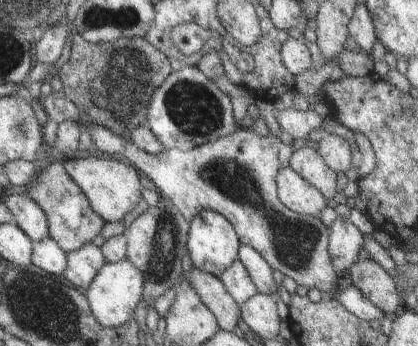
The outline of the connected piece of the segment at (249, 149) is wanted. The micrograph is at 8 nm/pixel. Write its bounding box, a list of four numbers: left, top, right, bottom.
[39,90,344,298]

